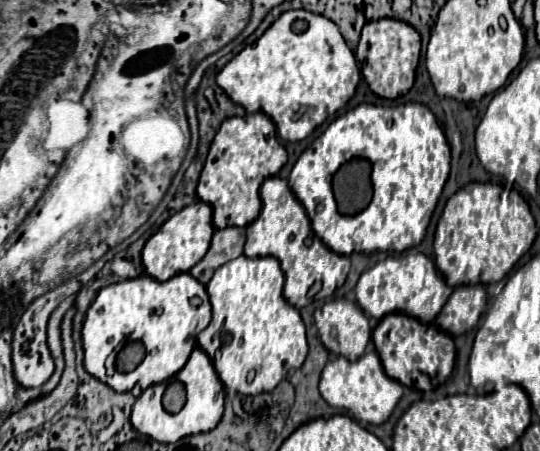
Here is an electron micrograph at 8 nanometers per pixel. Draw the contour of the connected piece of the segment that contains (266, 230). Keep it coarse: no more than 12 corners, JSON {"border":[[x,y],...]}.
{"border":[[287,180],[261,184],[245,256],[273,256],[285,300],[303,308],[315,280],[345,284],[349,256],[313,236]]}

